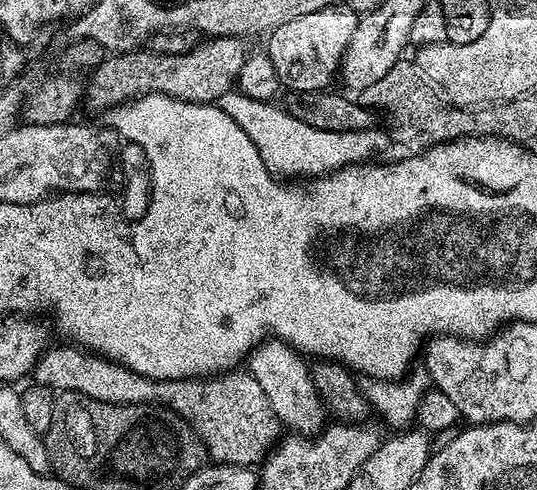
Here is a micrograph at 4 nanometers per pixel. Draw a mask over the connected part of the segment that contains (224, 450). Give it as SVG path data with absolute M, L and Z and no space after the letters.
M63 342L60 348L48 347L39 357L33 369L33 380L36 384L45 384L56 393L80 392L89 398L97 398L97 402L110 404L154 404L171 408L178 416L190 424L203 440L208 457L217 464L236 464L242 468L262 465L267 453L275 447L281 436L281 423L271 412L269 398L257 379L247 370L232 370L217 376L203 378L188 378L186 380L154 380L148 376L137 374L126 368L118 360L109 360L106 356L89 352L71 342Z

